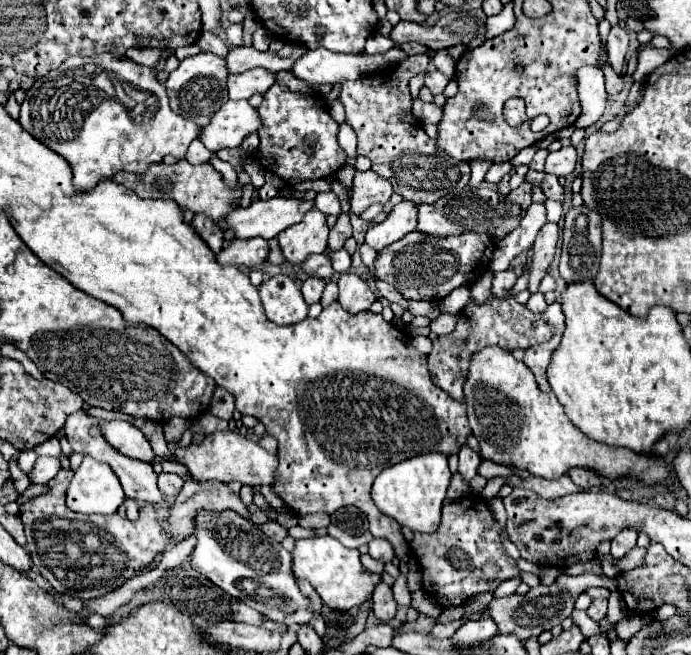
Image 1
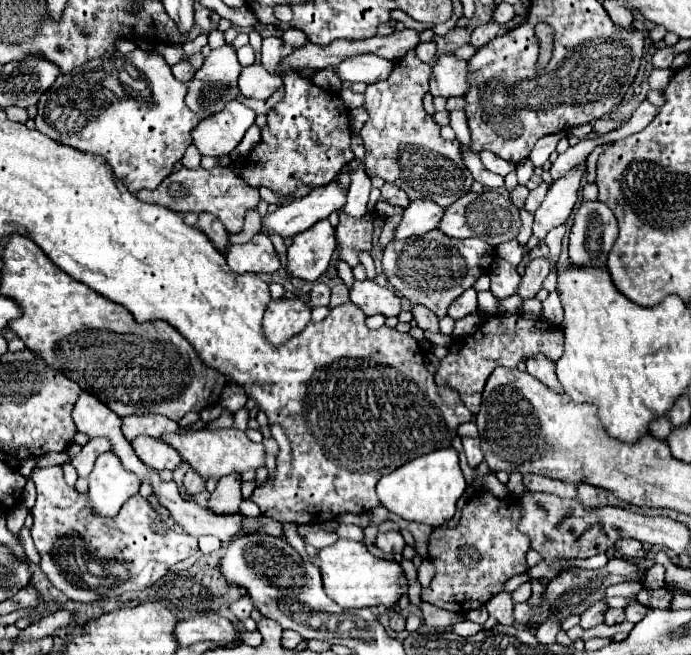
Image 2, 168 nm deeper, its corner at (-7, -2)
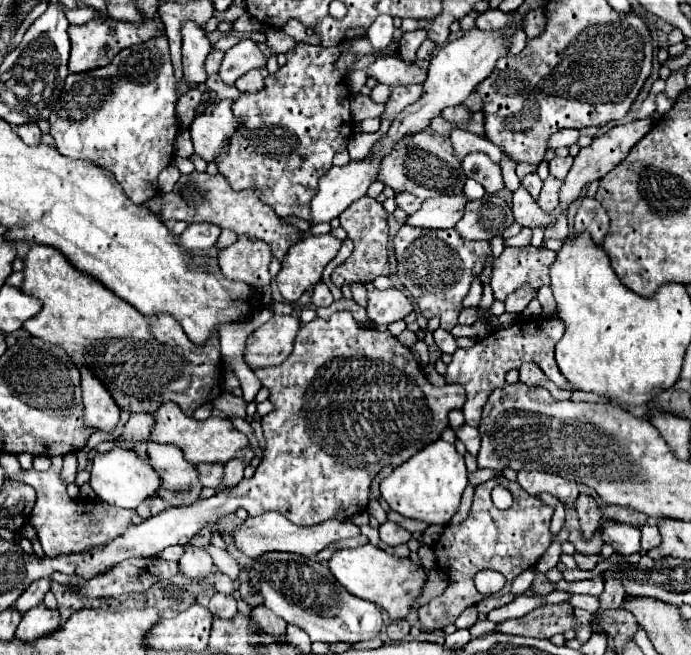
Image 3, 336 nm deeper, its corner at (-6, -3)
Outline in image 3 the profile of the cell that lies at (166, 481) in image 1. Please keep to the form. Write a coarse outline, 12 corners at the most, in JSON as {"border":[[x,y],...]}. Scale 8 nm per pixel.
{"border":[[198,465],[202,487],[222,483],[222,465]]}

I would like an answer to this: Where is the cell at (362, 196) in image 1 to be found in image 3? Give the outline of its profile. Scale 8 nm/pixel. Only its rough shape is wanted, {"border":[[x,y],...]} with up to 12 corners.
{"border":[[408,191],[394,193],[394,201],[406,215],[422,203]]}

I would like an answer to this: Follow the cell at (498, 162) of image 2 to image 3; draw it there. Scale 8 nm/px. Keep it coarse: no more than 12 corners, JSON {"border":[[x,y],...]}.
{"border":[[452,129],[454,153],[462,159],[468,151],[482,151],[500,163],[502,151],[484,137]]}

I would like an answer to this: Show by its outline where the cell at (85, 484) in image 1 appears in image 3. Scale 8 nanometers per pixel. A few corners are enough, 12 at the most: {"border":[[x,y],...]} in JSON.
{"border":[[118,449],[94,457],[90,487],[136,509],[160,487],[148,459]]}

